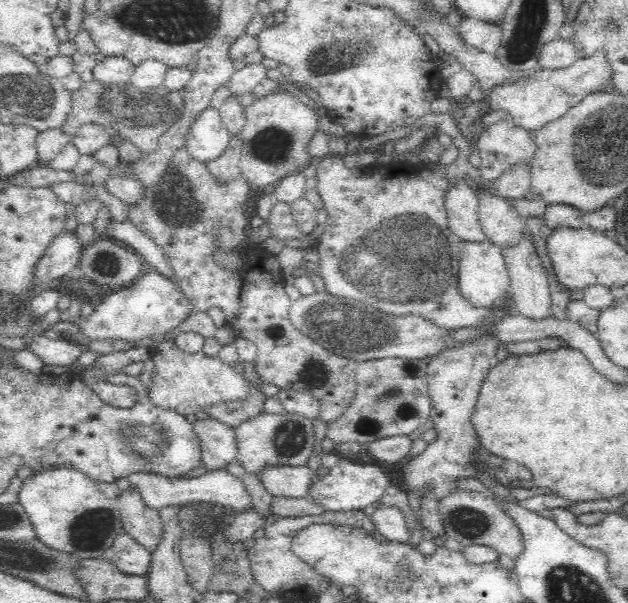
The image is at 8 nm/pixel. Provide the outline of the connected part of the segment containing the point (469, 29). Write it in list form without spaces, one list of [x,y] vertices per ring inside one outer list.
[[[462,17],[459,33],[469,46],[489,54],[494,54],[501,43],[501,29],[498,24],[478,21],[470,17]]]

